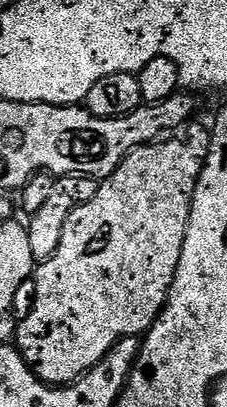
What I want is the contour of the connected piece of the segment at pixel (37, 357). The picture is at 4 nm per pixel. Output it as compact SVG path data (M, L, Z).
M187 124L181 130L180 135L170 135L165 139L151 141L148 145L141 145L139 149L133 149L119 163L118 170L99 184L96 195L92 195L92 199L88 199L88 203L76 207L76 211L72 211L72 215L68 215L68 223L64 223L64 235L60 239L60 247L56 247L54 254L35 268L32 278L34 302L31 303L26 318L17 322L16 348L22 354L26 364L30 366L30 370L44 384L55 387L74 384L92 367L100 364L104 355L108 355L108 351L112 351L112 347L117 341L122 341L125 337L141 338L152 328L156 319L162 314L162 308L170 297L172 283L176 279L176 267L180 263L180 251L184 251L184 235L188 231L188 219L190 218L190 208L196 191L196 183L200 179L202 168L206 165L206 156L210 150L211 130L207 126L205 129L202 125L194 124Z

